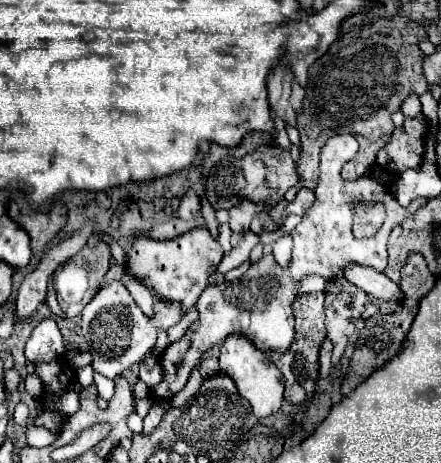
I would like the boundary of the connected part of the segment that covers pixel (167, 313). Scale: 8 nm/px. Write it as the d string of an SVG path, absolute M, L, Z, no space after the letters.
M118 281L106 283L94 295L94 299L82 309L80 329L82 329L84 339L88 341L90 353L94 357L92 369L108 379L122 375L122 371L130 369L132 365L138 365L140 361L144 361L148 357L150 349L156 343L156 329L160 329L162 325L164 325L164 329L168 329L184 317L180 307L176 307L172 303L160 303L158 299L154 299L154 311L156 311L156 317L148 319L140 311L138 305L122 305L122 293L118 293Z

